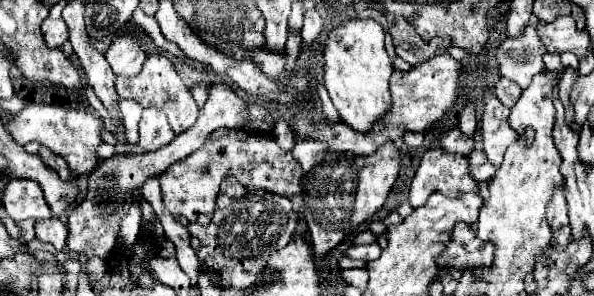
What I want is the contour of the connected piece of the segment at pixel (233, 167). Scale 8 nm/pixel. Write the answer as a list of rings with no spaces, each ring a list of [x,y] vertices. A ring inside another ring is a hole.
[[[235,128],[215,130],[201,150],[189,154],[185,160],[173,164],[167,172],[159,176],[163,202],[173,216],[185,216],[189,222],[205,226],[209,224],[215,212],[219,186],[229,176],[237,178],[251,192],[257,190],[273,192],[289,198],[297,206],[297,210],[303,206],[301,204],[303,168],[299,166],[299,162],[289,152],[283,152],[271,136],[247,134],[245,130]]]

